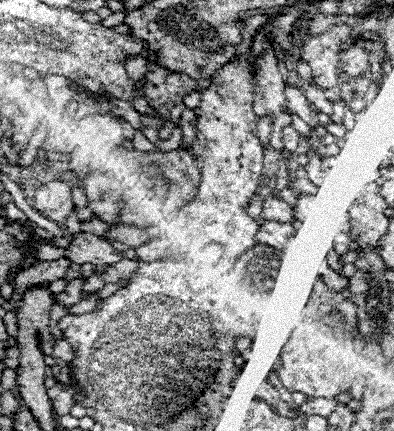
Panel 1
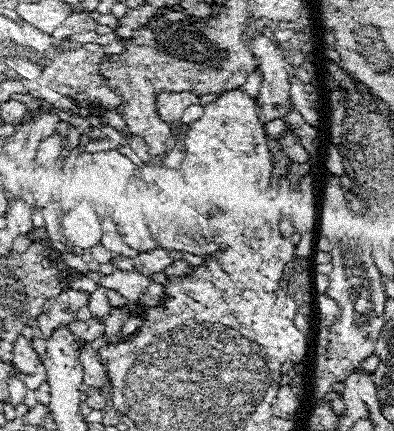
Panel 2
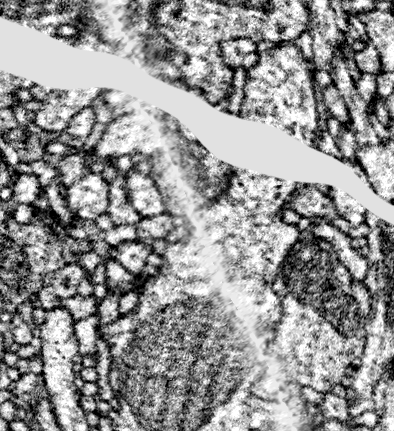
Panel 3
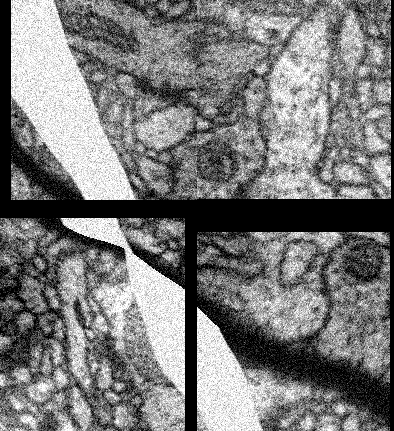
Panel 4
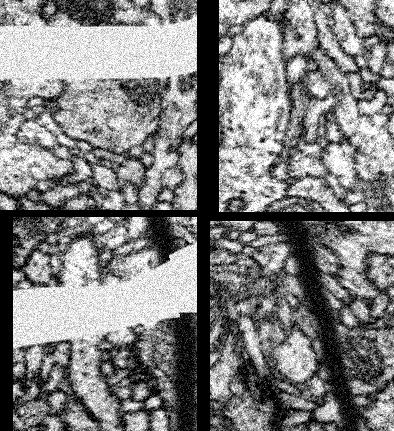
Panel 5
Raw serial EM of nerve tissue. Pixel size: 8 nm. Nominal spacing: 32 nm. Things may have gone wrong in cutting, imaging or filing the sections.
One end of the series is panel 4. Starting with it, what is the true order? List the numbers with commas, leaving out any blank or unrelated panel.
4, 1, 5, 2, 3

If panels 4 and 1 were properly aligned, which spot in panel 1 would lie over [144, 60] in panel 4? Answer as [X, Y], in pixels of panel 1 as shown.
[82, 62]

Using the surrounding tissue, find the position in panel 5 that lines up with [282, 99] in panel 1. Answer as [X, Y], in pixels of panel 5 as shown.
[316, 46]

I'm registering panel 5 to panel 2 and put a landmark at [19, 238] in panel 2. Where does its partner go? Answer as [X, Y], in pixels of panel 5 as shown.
[235, 376]

